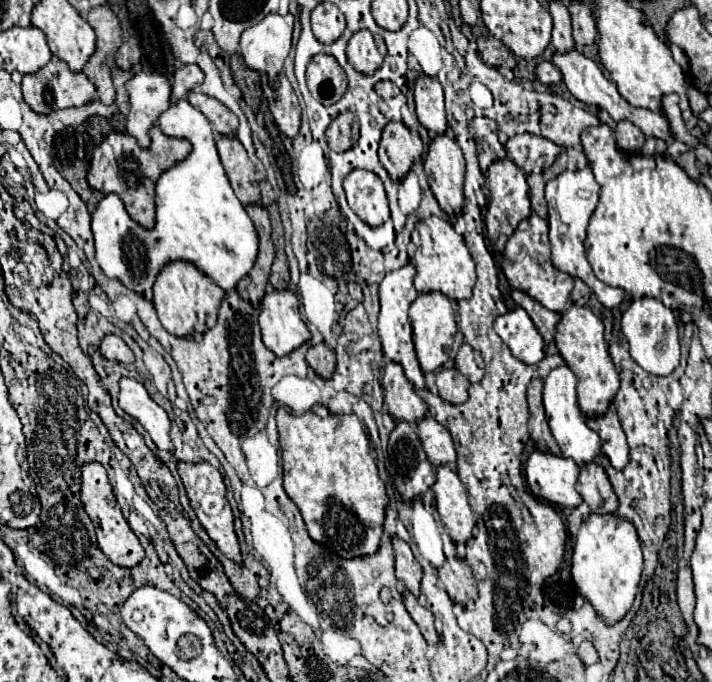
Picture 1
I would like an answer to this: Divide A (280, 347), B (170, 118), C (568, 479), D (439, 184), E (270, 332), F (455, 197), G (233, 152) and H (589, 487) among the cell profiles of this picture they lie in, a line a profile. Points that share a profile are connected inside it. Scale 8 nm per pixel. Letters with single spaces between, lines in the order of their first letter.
A E
B
C
D F
G
H

